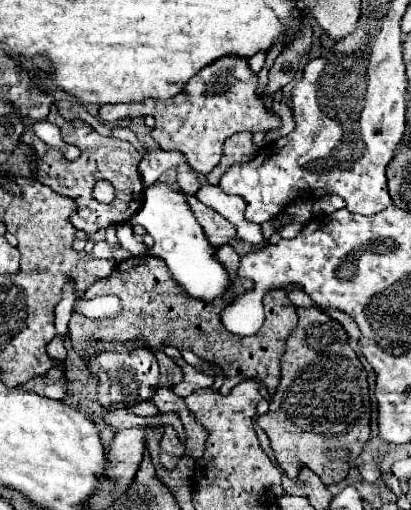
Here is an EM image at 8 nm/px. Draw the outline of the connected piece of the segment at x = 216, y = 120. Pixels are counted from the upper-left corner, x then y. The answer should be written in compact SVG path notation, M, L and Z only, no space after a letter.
M222 57L218 61L214 61L210 67L204 67L196 77L192 77L188 81L188 85L184 87L182 93L178 93L176 97L170 99L146 99L142 103L112 103L112 105L102 105L100 109L100 119L104 123L114 123L118 119L130 117L134 119L136 115L152 115L155 121L155 126L152 129L151 136L155 143L162 149L174 149L180 151L186 157L188 167L192 167L194 171L206 175L208 171L214 169L214 165L218 165L220 155L222 155L222 145L224 141L240 131L270 131L270 129L278 129L282 125L278 115L272 115L264 109L262 101L256 99L256 81L258 75L254 75L248 67L248 61L242 57Z

